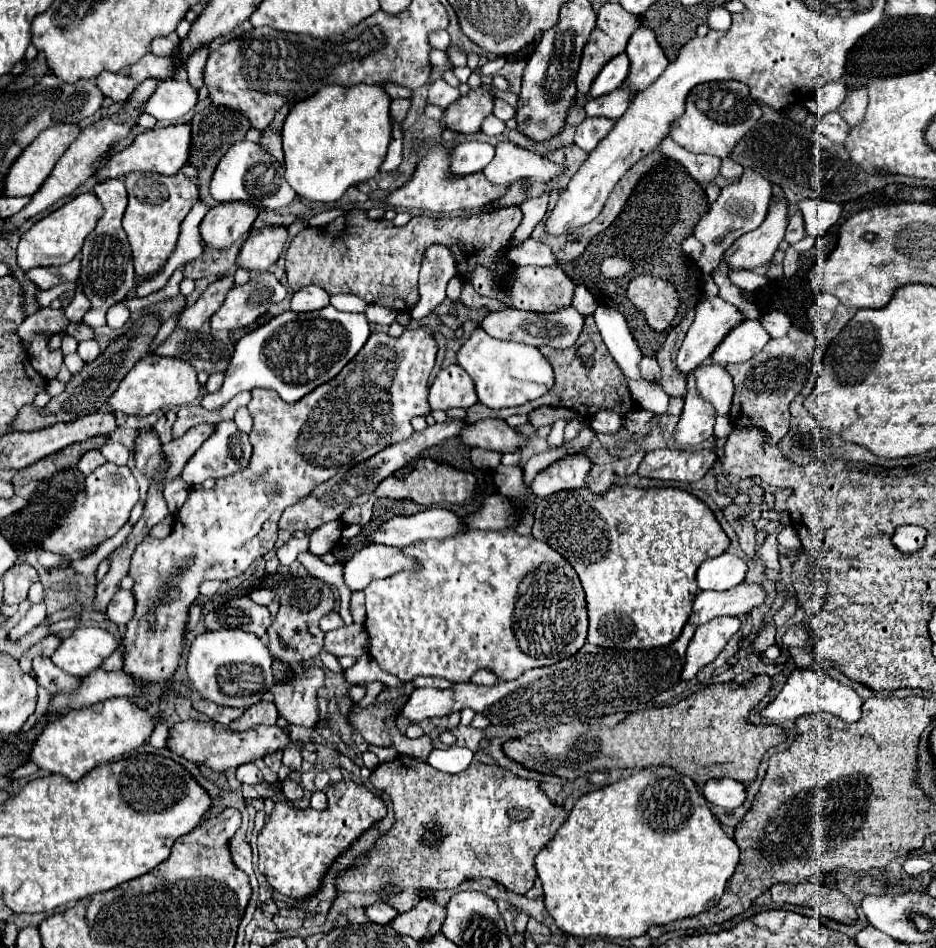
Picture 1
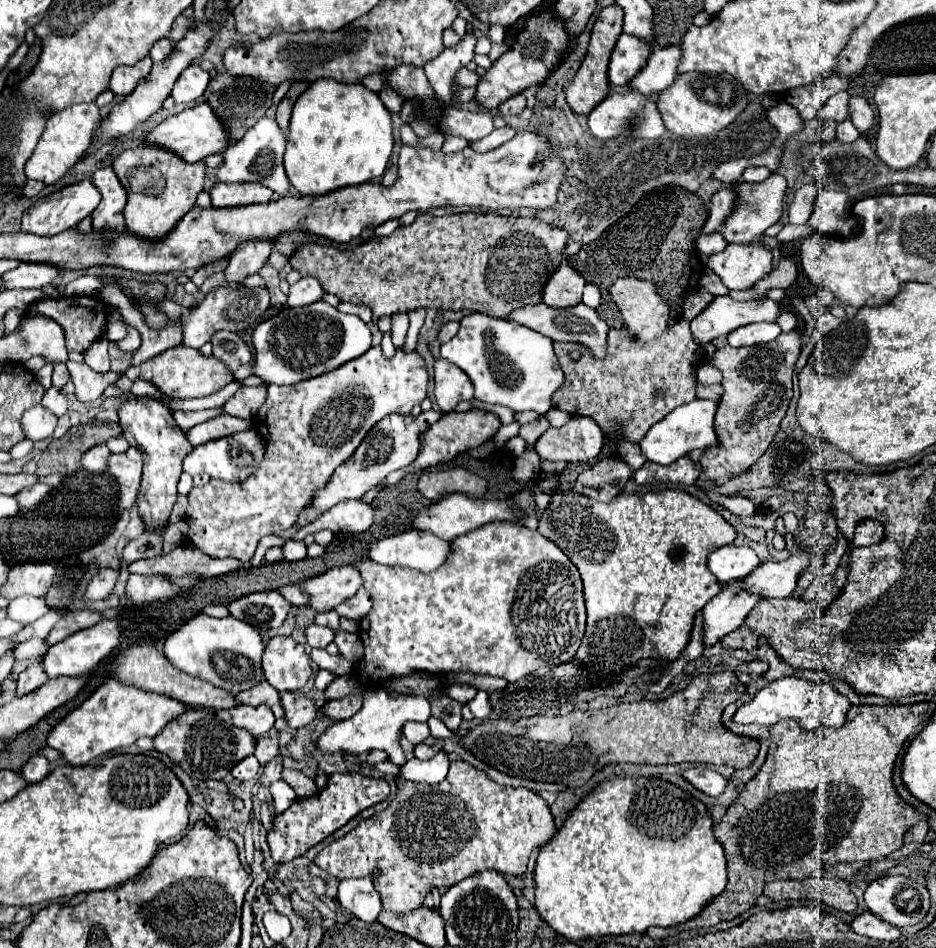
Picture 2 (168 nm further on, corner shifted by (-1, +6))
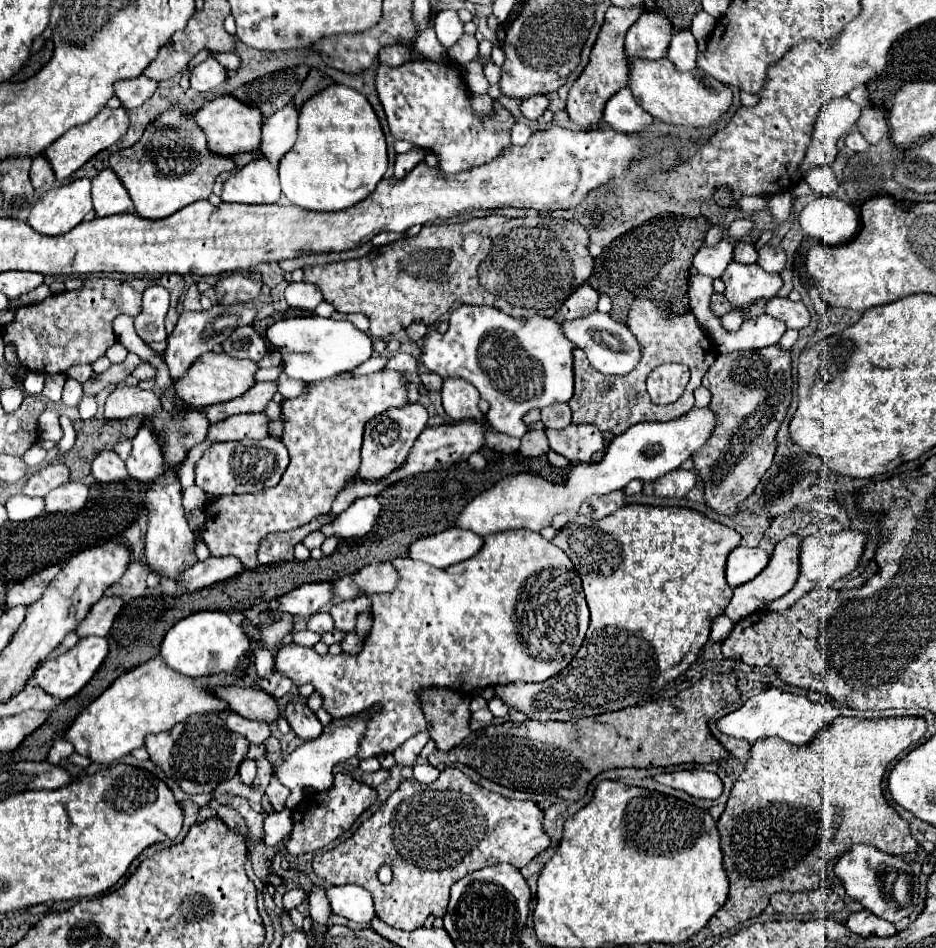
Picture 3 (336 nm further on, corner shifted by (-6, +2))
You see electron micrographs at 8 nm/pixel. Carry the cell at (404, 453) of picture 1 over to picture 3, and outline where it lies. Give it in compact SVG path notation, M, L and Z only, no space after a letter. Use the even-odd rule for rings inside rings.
M409 403L403 409L391 409L389 413L383 413L379 417L373 417L365 425L365 439L361 449L361 467L359 467L359 479L363 481L381 481L381 477L387 477L391 471L399 469L407 455L421 435L421 431L427 427L427 411L419 403Z

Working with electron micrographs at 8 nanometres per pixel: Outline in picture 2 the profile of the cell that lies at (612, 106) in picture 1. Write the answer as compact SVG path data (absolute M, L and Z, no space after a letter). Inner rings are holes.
M668 45L668 47L652 51L646 67L628 85L648 97L656 95L658 91L662 91L674 83L674 79L678 75L676 71L678 71L680 57L682 57L680 45Z

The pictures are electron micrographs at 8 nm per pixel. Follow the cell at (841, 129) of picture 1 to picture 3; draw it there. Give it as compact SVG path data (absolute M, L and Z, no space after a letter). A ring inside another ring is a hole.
M851 131L847 137L845 137L845 145L851 149L851 151L865 151L869 147L869 143L863 139L863 135L859 131Z

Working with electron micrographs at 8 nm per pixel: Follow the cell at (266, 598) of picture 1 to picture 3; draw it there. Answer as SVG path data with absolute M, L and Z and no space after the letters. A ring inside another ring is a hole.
M343 577L333 583L333 597L339 597L341 601L345 601L345 599L353 599L355 595L359 595L359 589L355 589L355 583L351 581L351 577Z

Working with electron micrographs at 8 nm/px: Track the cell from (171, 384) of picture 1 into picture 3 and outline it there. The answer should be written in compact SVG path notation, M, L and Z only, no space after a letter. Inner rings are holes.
M205 353L187 369L187 373L179 381L175 381L175 391L185 401L187 407L203 409L243 395L255 383L255 371L257 371L257 365L253 361L233 359L227 353L221 353L221 355Z

